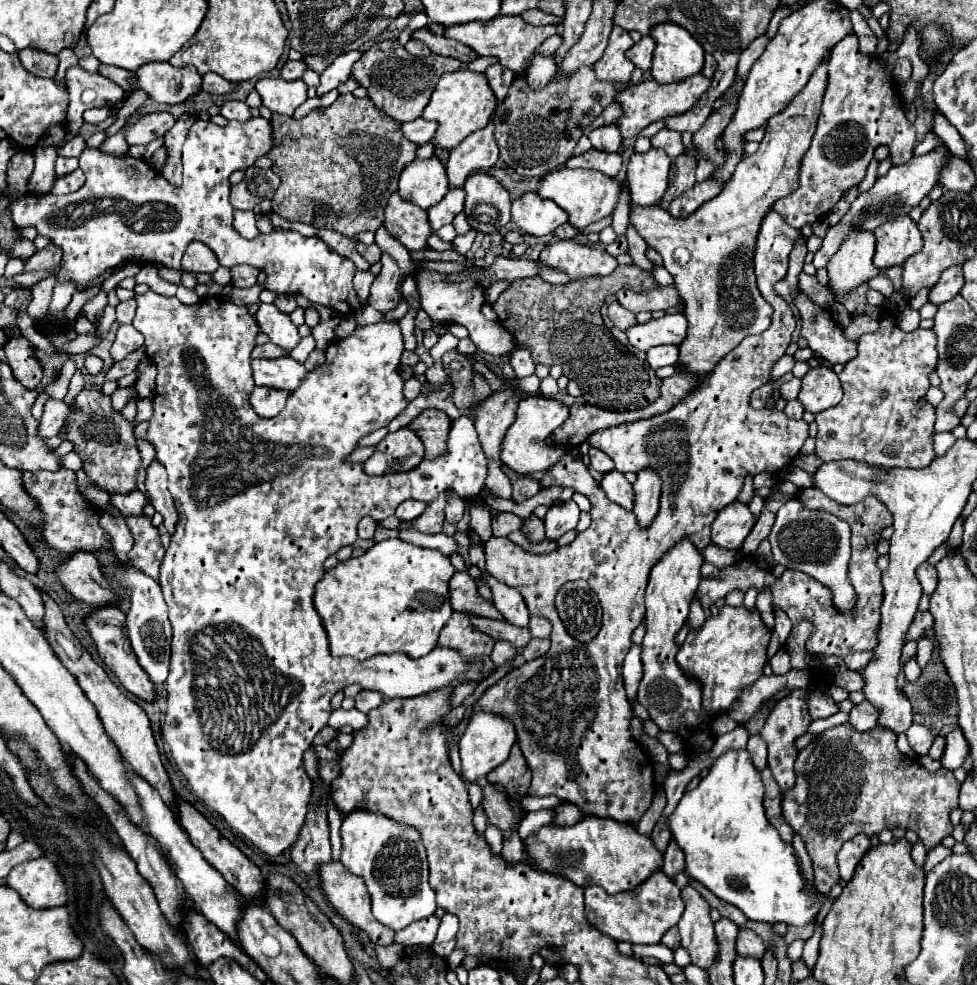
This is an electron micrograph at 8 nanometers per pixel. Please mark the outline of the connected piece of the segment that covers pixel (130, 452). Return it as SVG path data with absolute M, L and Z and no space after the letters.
M87 384L71 402L71 414L63 422L59 436L73 444L73 452L83 460L85 474L109 494L129 494L135 490L133 476L141 466L133 424L123 418L121 412L113 410L111 396L101 392L101 386Z

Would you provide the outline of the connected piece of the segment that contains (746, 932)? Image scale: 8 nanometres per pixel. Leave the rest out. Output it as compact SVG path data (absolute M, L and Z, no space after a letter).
M739 928L737 934L737 954L739 956L753 956L753 958L761 958L761 954L765 952L765 944L763 940L749 928Z

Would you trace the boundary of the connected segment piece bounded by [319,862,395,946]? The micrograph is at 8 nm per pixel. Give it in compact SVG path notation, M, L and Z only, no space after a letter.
M329 862L329 864L321 866L319 882L321 882L321 890L327 894L327 900L333 904L333 908L339 910L339 914L343 914L343 918L349 920L355 928L367 932L373 944L383 944L383 946L393 944L395 932L389 930L387 926L381 926L381 922L377 922L373 918L371 902L369 902L369 890L365 890L365 882L359 876L347 872L341 862Z

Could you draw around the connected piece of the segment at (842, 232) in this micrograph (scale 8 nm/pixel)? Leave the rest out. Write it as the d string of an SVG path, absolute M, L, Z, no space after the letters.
M939 146L935 148L933 152L929 154L923 154L923 156L915 156L911 158L907 164L901 164L901 166L893 166L887 176L879 178L873 188L865 194L859 194L857 200L851 204L851 210L845 214L845 218L837 224L837 226L831 226L827 236L823 238L823 246L819 252L815 252L815 258L813 258L813 264L815 268L825 268L827 262L831 260L831 256L839 250L841 242L849 236L851 230L855 228L865 228L865 230L875 230L877 226L881 226L883 222L887 220L893 220L897 216L907 216L915 206L919 206L919 202L939 184L939 174L941 174L941 166L945 166L945 162L949 160L949 152L947 148Z

